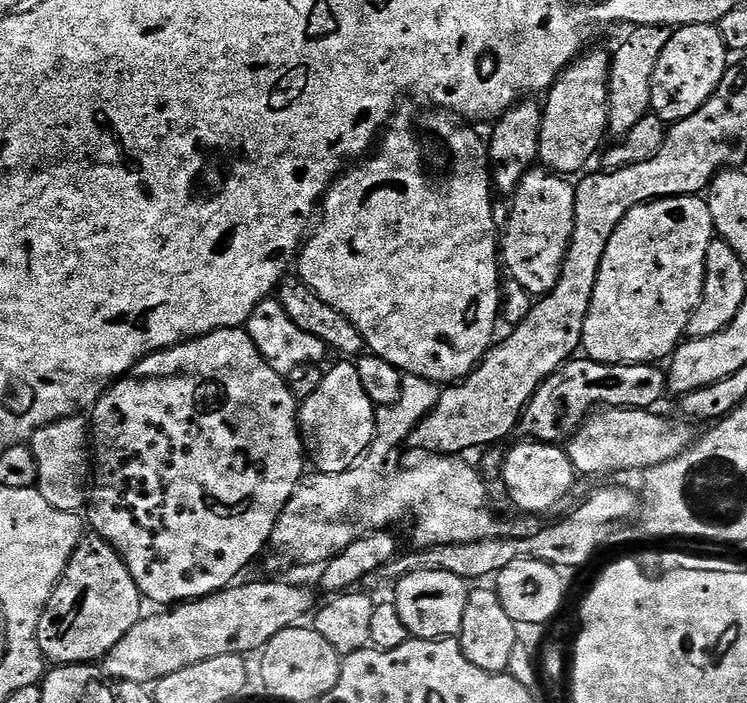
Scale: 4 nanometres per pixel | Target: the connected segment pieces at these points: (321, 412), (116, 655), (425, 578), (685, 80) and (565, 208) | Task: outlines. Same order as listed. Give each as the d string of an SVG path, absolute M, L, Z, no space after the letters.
M340 362L336 364L320 380L320 385L309 394L298 408L300 436L304 440L304 451L311 467L322 474L342 474L356 467L369 455L372 439L376 436L376 410L370 394L362 387L362 378L358 378L355 363Z
M256 580L253 584L239 584L215 592L212 596L177 603L167 610L157 611L160 612L157 616L145 615L134 626L134 630L130 630L130 634L126 634L126 638L114 646L114 650L104 655L103 671L108 671L116 682L129 680L152 686L157 680L166 678L166 674L178 674L178 670L186 670L186 666L194 666L210 658L222 658L222 654L247 657L248 652L256 654L263 650L280 631L297 627L303 621L300 620L303 616L311 617L318 604L315 594L300 584L283 584L280 580Z
M418 570L395 581L394 603L409 637L418 640L447 640L459 637L462 630L462 614L466 614L466 598L470 591L469 581L458 574L446 574L446 570Z
M686 24L673 31L662 58L654 66L650 98L651 115L663 120L665 125L676 124L682 118L690 118L718 90L718 82L730 66L730 53L724 44L719 27L714 24Z
M536 166L524 175L516 191L512 193L510 205L509 226L502 236L503 267L511 280L522 286L522 290L529 292L533 298L543 298L554 290L564 265L564 255L568 252L568 244L572 240L576 189L571 179L557 176L543 166Z

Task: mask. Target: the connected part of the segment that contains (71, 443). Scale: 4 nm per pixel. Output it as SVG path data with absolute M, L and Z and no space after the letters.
M77 414L48 424L32 434L30 447L38 462L38 487L42 498L46 498L54 510L79 513L88 503L90 477L94 472L90 463L89 421Z

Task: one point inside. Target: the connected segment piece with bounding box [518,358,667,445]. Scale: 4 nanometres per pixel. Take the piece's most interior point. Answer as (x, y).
(564, 401)

